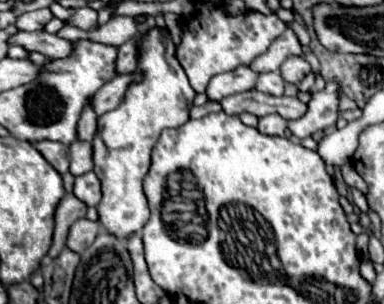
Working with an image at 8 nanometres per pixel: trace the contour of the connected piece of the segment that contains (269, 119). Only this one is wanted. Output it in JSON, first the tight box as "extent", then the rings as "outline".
{"extent":[257,114,287,136],"outline":[[[269,114],[269,116],[259,118],[257,130],[261,134],[269,134],[269,136],[285,136],[287,120],[283,120],[279,114]]]}

